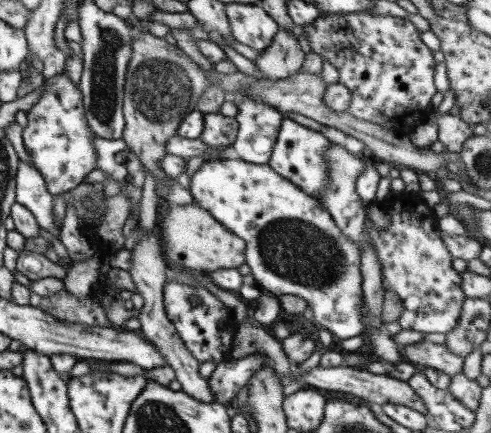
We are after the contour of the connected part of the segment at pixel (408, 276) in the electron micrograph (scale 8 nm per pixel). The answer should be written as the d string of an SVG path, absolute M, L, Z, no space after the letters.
M402 191L399 195L389 195L380 204L389 216L389 225L381 231L370 223L369 237L381 266L382 287L385 291L394 291L402 299L405 310L397 321L403 330L424 334L452 332L458 326L458 319L467 297L462 291L461 273L452 267L454 258L448 252L441 235L437 233L439 218L435 211L424 203L420 192L417 195L410 195Z

